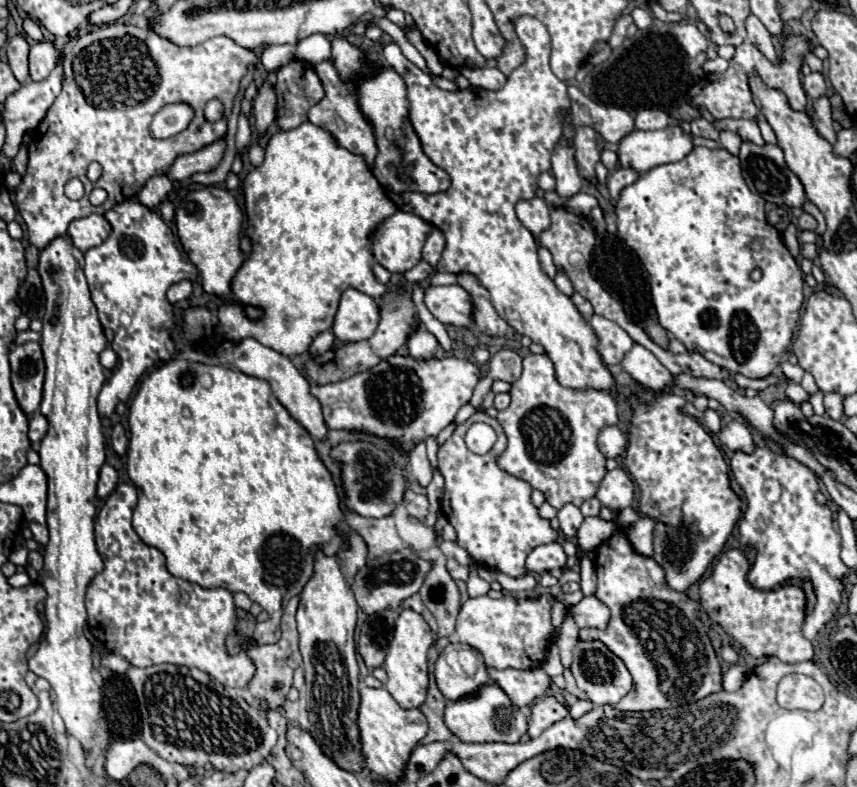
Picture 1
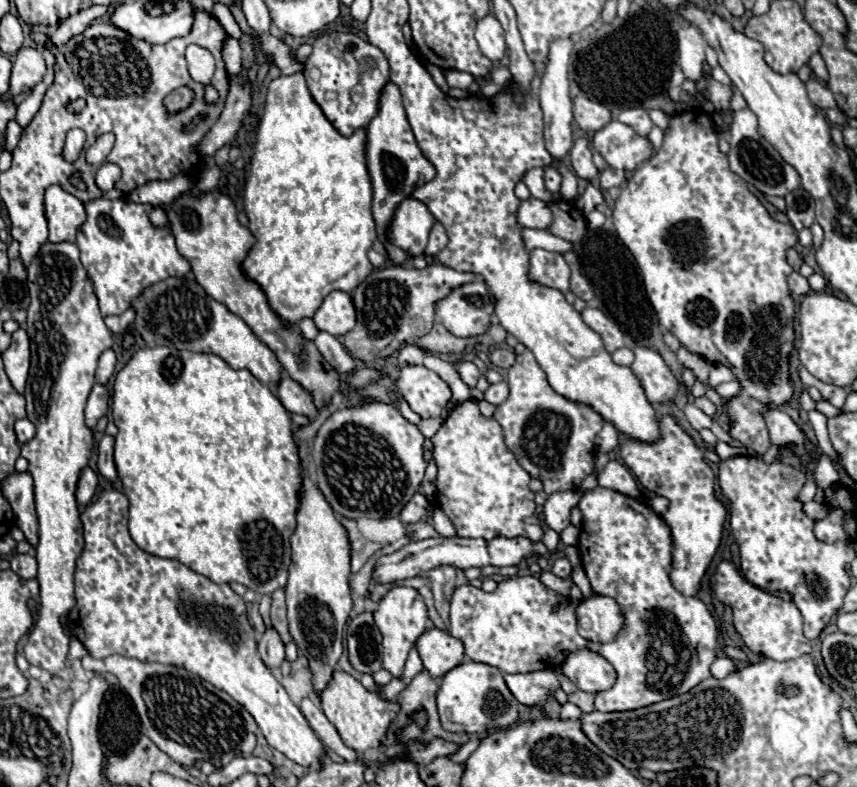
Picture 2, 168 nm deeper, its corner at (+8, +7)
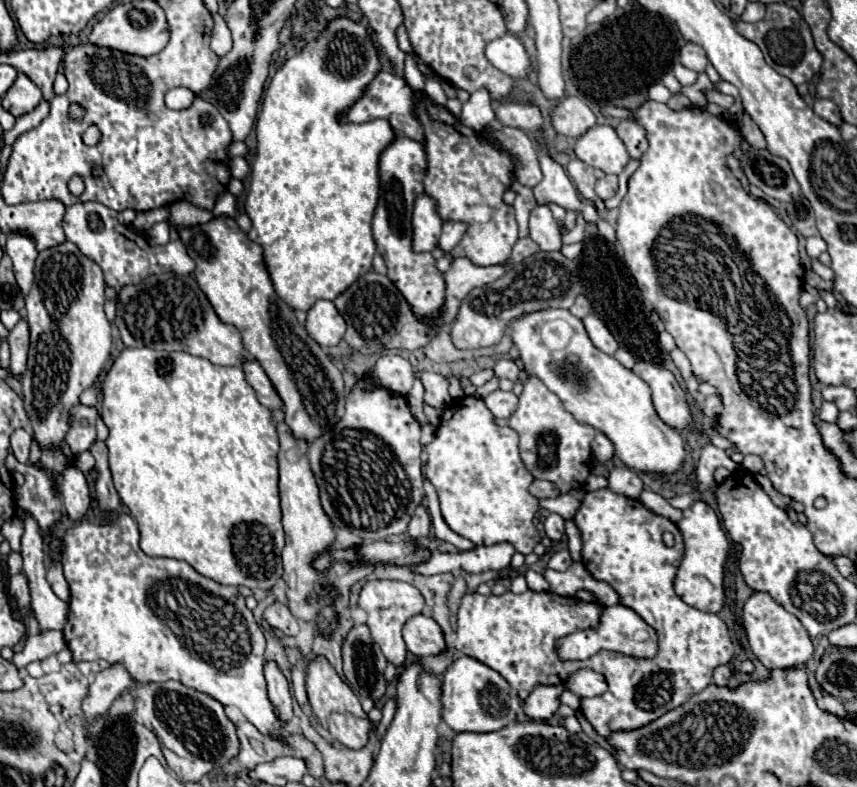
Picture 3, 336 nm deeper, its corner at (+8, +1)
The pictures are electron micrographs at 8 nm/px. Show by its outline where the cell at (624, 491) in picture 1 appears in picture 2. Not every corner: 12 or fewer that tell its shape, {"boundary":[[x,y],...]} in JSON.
{"boundary":[[620,461],[598,473],[598,485],[628,497],[640,495],[634,475]]}

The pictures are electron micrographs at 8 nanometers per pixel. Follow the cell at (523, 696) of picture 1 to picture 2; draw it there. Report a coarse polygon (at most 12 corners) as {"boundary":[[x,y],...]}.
{"boundary":[[552,669],[504,675],[512,695],[540,707],[560,687]]}

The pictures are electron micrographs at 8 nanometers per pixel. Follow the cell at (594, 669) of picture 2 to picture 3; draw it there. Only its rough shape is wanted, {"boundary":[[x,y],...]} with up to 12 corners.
{"boundary":[[578,669],[564,687],[580,697],[596,697],[608,689],[604,675]]}

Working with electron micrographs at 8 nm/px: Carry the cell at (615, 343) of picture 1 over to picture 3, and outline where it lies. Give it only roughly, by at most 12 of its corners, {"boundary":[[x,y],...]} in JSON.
{"boundary":[[596,315],[584,317],[592,343],[614,355],[616,339]]}

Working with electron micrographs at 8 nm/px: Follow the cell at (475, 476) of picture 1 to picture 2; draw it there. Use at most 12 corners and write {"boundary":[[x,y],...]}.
{"boundary":[[468,399],[430,439],[460,537],[540,541],[530,475]]}

